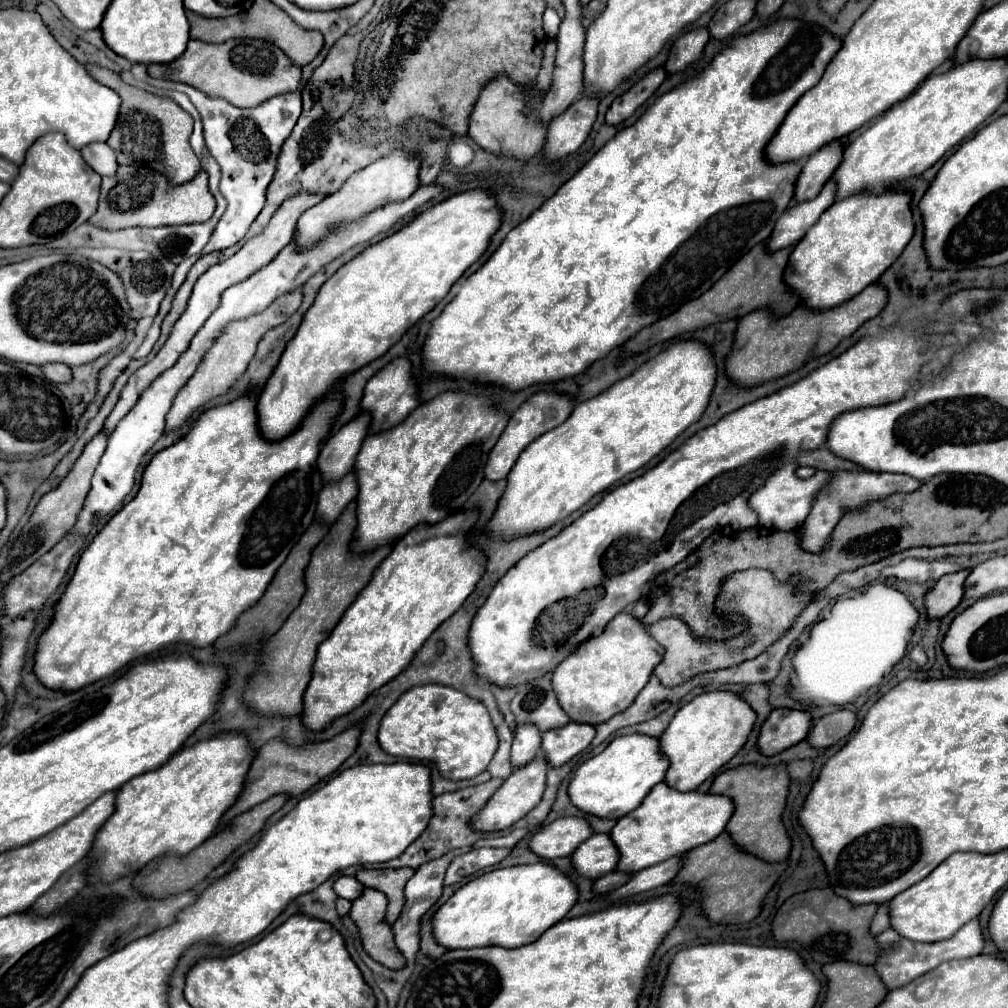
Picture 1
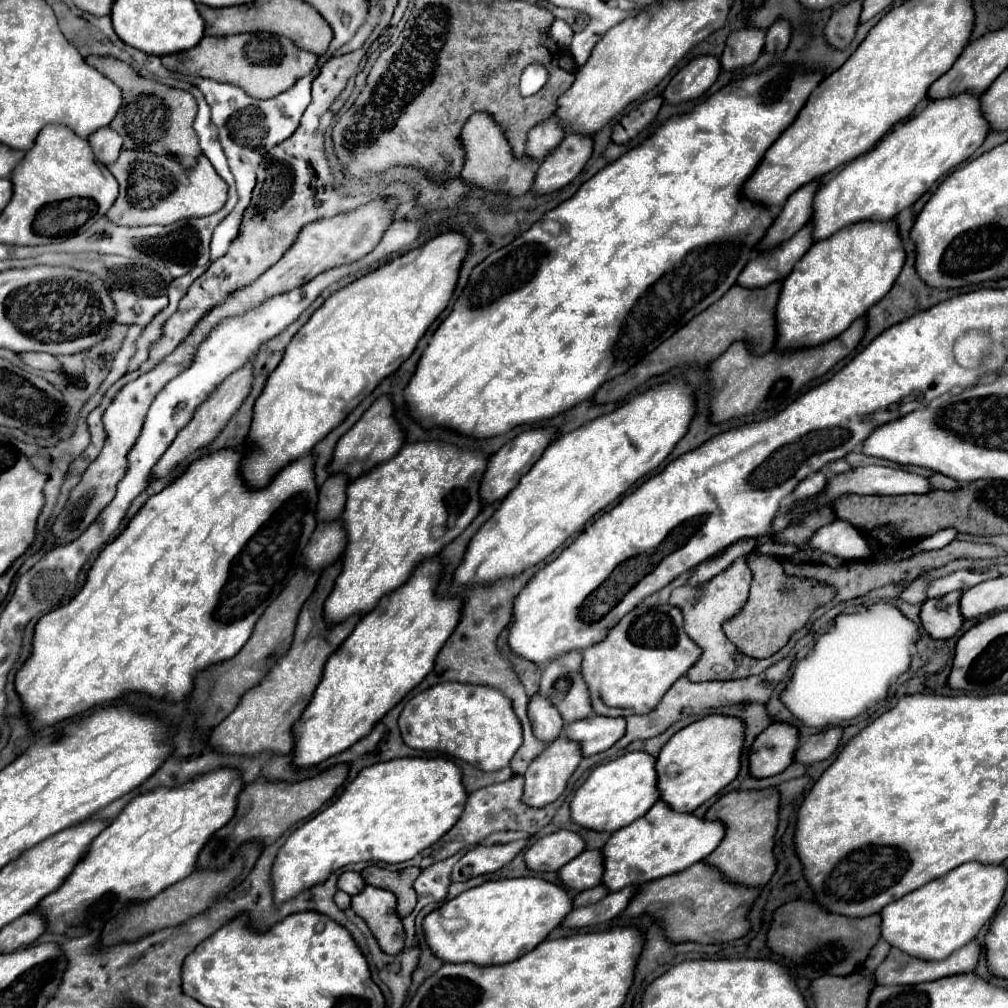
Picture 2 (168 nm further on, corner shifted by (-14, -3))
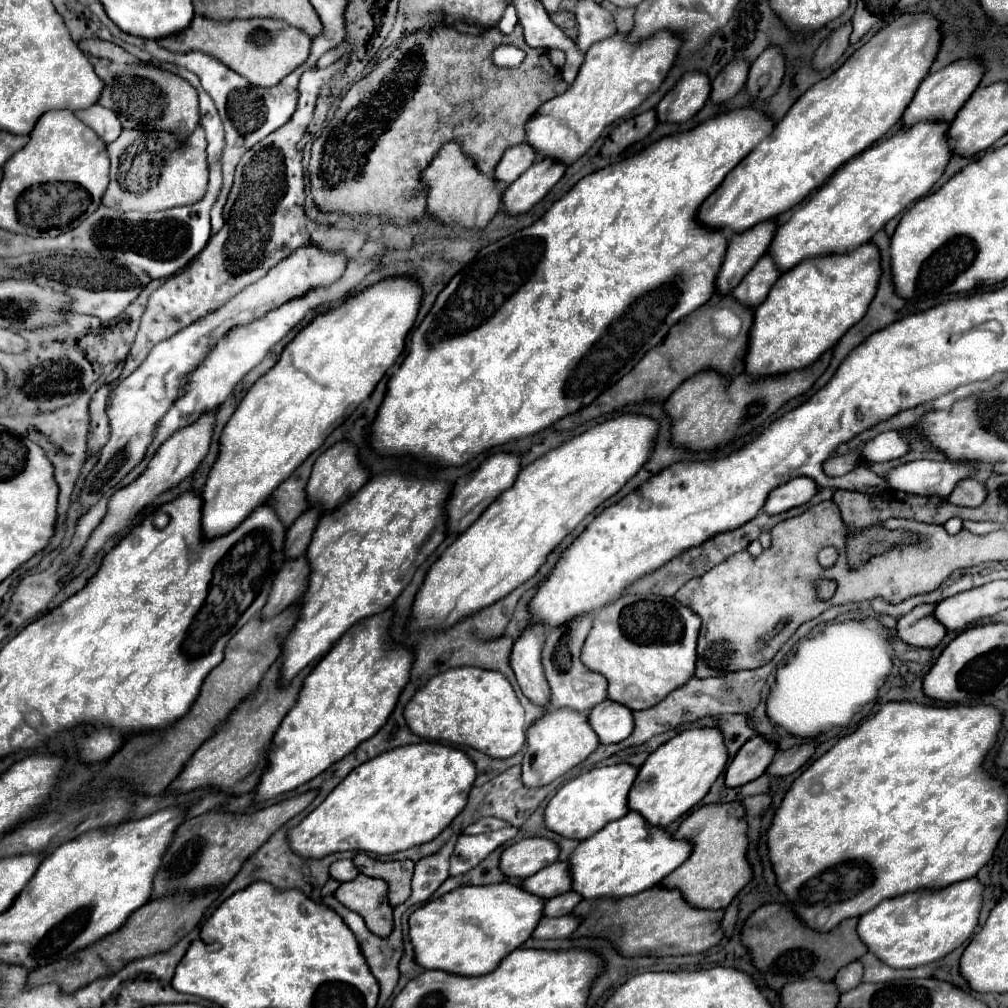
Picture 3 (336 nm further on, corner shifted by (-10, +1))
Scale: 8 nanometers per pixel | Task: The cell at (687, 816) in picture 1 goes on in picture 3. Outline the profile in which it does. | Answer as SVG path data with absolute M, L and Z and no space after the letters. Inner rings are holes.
M629 811L625 817L607 823L593 837L581 841L573 851L569 857L573 891L583 899L637 895L663 881L687 861L691 851L693 847L687 839L675 839L665 829L649 825L639 813Z

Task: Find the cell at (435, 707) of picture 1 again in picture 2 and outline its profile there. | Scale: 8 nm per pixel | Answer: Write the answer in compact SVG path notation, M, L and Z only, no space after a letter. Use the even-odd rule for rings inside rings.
M457 681L437 683L417 693L405 705L399 727L403 741L409 747L463 759L481 771L499 771L507 767L523 743L521 721L515 715L509 697L495 687L463 685Z

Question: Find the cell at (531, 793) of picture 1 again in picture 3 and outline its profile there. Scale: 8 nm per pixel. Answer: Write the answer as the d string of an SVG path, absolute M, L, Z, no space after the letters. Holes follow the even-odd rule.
M549 709L539 721L535 721L529 727L527 745L529 747L521 763L523 765L521 781L525 787L545 787L555 777L565 775L569 769L587 759L599 745L599 739L595 739L595 731L587 727L585 713L575 713L567 709Z

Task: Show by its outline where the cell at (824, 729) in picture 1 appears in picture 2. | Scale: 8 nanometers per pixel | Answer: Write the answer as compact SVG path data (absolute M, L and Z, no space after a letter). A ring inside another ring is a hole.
M829 727L817 735L801 739L795 751L795 761L801 765L813 765L823 759L829 759L839 745L841 727Z

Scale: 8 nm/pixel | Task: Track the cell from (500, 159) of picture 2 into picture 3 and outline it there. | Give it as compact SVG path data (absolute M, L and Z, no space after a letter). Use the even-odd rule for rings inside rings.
M451 141L441 147L437 157L423 171L423 181L429 185L427 213L435 215L443 223L457 223L467 229L483 229L503 205L501 195L505 187L501 187L501 183L495 181L491 175L479 171L475 161L469 155L465 155L459 141Z

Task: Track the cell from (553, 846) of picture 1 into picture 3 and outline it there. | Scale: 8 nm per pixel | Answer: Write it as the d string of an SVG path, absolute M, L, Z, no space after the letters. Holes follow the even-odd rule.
M529 837L507 847L501 855L501 871L509 877L531 877L539 869L555 863L559 857L559 845L553 839Z

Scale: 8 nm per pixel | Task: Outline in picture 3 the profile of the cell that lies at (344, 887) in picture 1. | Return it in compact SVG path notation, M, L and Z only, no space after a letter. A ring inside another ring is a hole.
M339 859L331 865L331 877L337 879L339 883L345 883L345 881L351 881L359 875L359 871L355 869L355 865L349 861L349 859Z

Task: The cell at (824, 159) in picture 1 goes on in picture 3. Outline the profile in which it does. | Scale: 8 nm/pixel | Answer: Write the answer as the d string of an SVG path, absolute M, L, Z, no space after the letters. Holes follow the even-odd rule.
M767 219L743 233L731 237L723 267L719 271L717 293L731 293L731 289L751 271L751 267L769 251L777 231L777 219Z

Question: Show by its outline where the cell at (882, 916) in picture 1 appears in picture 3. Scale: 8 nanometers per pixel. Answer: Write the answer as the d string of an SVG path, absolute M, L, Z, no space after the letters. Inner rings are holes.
M851 961L851 963L847 963L845 967L839 969L839 973L833 981L839 987L839 991L845 993L845 991L855 989L861 983L861 979L863 979L863 963L861 961Z

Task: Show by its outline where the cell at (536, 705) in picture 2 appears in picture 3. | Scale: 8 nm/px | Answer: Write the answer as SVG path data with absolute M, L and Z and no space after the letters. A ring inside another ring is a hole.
M527 627L525 633L513 645L511 665L523 695L535 705L549 707L551 689L543 675L543 665L541 665L543 641L545 641L543 627Z

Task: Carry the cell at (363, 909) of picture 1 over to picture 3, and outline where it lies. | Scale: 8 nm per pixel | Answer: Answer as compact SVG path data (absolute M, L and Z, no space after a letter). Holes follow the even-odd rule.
M357 875L351 883L343 883L335 891L335 899L347 909L359 913L367 929L377 937L389 937L393 931L393 907L387 901L387 883L367 875Z

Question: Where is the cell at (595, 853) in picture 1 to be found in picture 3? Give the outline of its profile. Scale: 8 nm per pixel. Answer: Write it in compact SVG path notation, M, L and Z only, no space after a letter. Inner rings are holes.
M555 861L553 865L543 867L543 871L525 879L523 889L539 895L543 899L551 899L551 897L557 897L557 895L571 891L571 867L569 867L569 863Z

